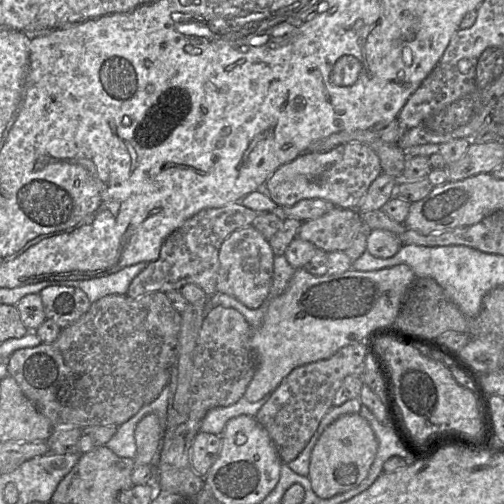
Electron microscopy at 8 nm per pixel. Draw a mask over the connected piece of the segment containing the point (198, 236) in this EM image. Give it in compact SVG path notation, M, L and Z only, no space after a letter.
M233 202L206 208L187 219L163 242L158 259L147 264L129 285L127 295L139 298L151 292L179 291L186 284L196 284L207 296L215 295L219 273L219 251L223 241L235 230L252 225L258 212Z

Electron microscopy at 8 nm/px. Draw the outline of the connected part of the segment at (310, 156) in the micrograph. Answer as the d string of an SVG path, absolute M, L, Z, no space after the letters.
M348 142L328 151L303 152L275 169L261 189L278 205L278 212L281 207L312 198L330 201L335 207L358 209L369 186L381 173L380 159L370 146Z

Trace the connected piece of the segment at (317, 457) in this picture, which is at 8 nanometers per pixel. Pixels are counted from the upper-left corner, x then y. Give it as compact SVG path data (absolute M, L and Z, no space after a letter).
M360 413L340 416L324 430L311 453L308 477L316 495L329 499L358 487L367 478L377 450L375 433Z

